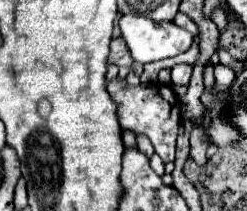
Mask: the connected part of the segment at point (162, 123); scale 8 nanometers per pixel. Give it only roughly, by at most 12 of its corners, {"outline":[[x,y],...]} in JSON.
{"outline":[[167,85],[107,91],[121,127],[145,135],[165,161],[175,159],[179,99]]}

